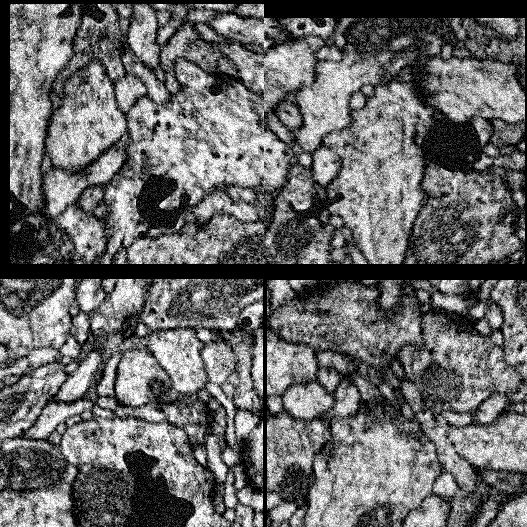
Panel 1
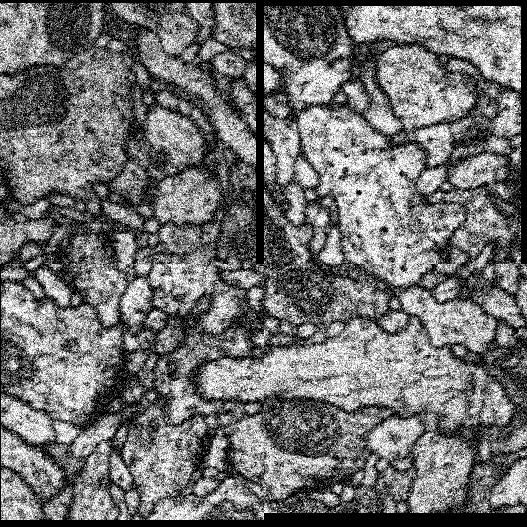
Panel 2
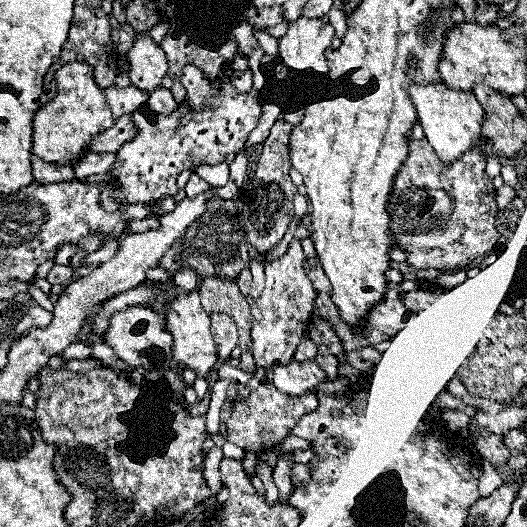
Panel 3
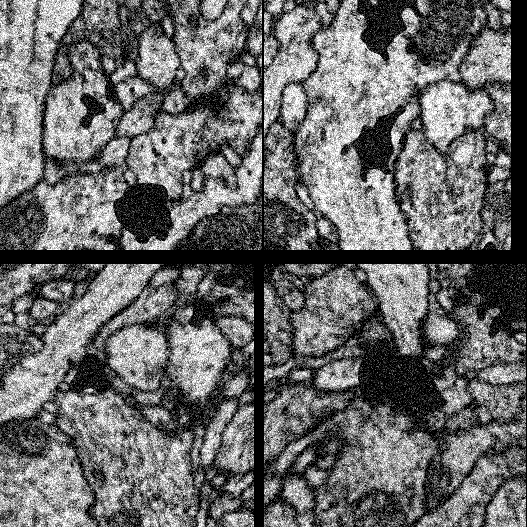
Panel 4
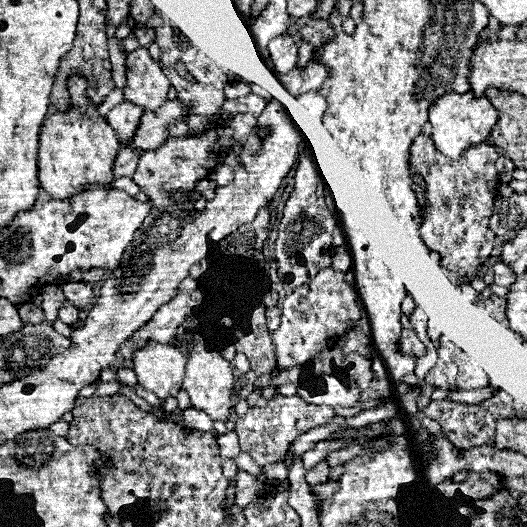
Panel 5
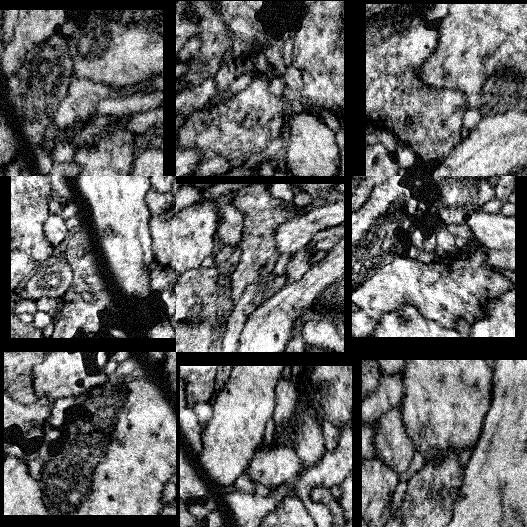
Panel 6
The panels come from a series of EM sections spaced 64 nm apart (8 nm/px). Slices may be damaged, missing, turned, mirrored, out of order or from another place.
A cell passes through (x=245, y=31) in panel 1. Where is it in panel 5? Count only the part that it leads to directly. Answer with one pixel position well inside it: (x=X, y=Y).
(x=303, y=2)

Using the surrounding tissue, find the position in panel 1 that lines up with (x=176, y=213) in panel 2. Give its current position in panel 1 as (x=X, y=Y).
(x=201, y=371)

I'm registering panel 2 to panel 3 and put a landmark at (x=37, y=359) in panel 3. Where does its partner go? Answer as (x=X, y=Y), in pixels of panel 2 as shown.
(x=134, y=52)

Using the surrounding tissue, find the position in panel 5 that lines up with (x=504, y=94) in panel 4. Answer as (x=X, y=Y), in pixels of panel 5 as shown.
(x=503, y=100)

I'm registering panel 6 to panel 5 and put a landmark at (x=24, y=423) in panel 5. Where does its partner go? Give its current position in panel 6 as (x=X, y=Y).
(x=507, y=121)

